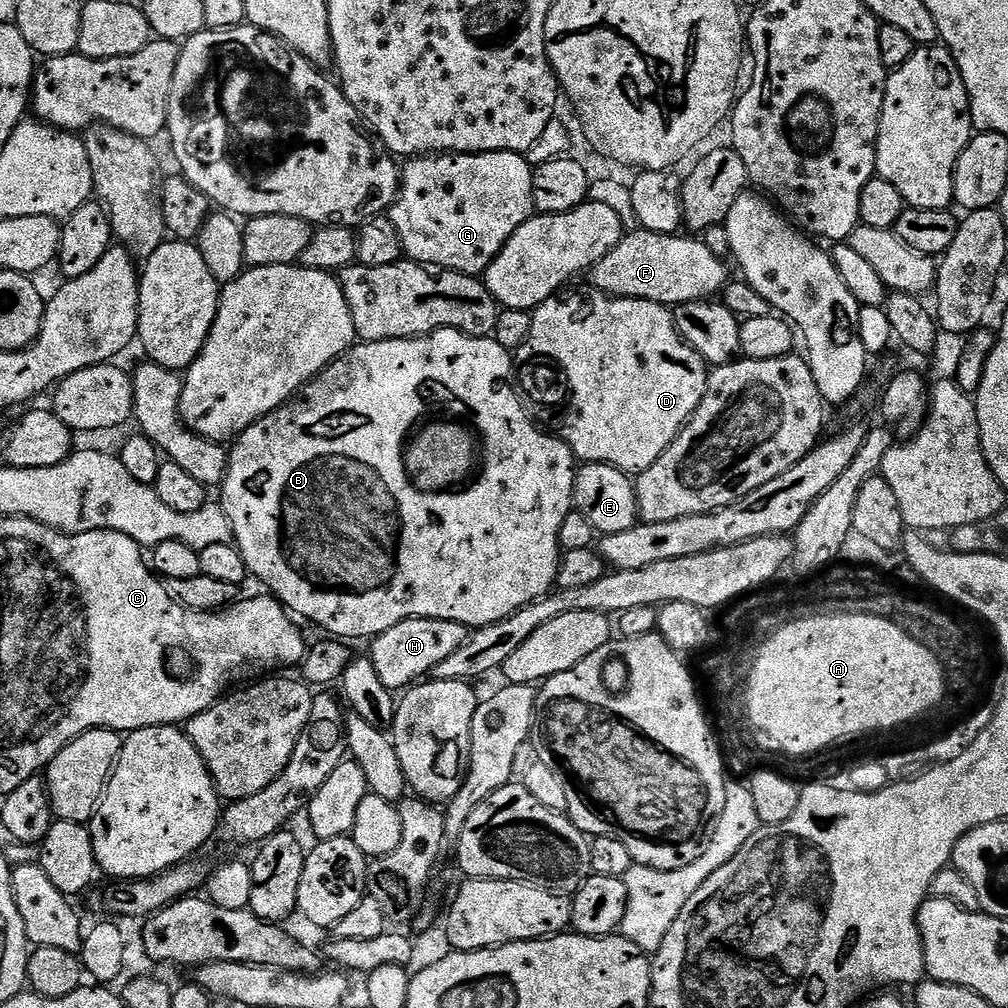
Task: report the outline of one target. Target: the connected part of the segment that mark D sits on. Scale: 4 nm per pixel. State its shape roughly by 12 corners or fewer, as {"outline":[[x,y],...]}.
{"outline":[[561,291],[514,376],[577,461],[639,474],[710,366],[649,300]]}

